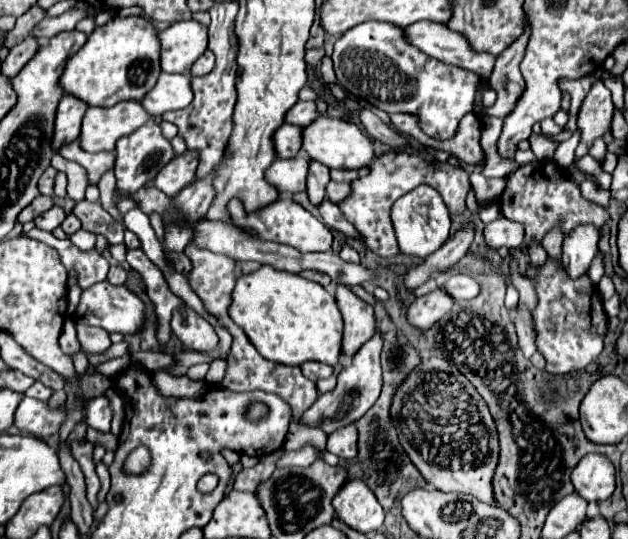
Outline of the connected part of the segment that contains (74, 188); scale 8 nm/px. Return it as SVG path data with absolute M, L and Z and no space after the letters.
M61 155L52 157L50 165L53 165L57 171L63 171L67 175L67 195L75 201L83 201L85 199L85 189L89 185L87 179L87 171L77 165L75 161L67 161Z

